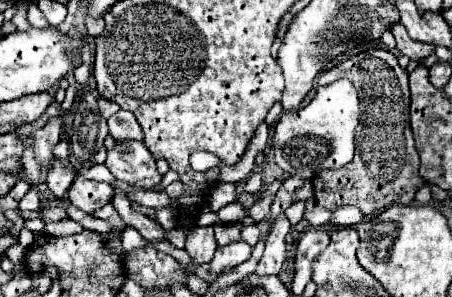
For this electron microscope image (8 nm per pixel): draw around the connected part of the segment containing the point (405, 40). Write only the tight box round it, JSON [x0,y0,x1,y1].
[392,24,434,62]

